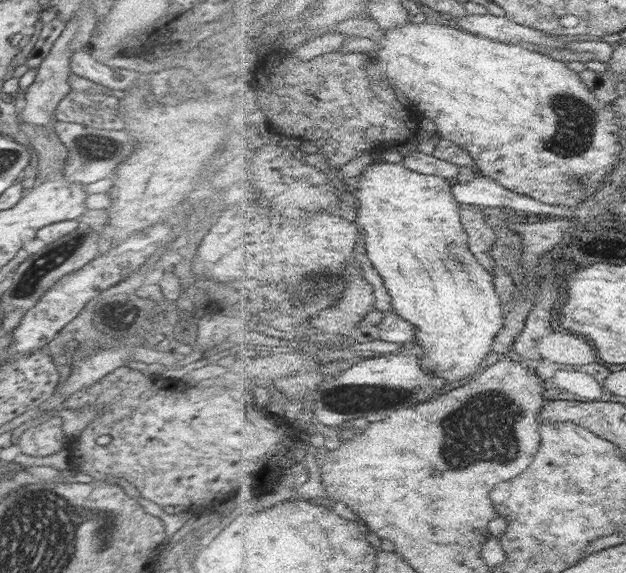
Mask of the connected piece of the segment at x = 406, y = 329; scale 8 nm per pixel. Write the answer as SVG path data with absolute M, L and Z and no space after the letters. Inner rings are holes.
M388 306L388 311L380 323L377 324L380 330L379 340L406 345L417 340L421 331L413 322L406 320L402 315L394 310L393 306Z

